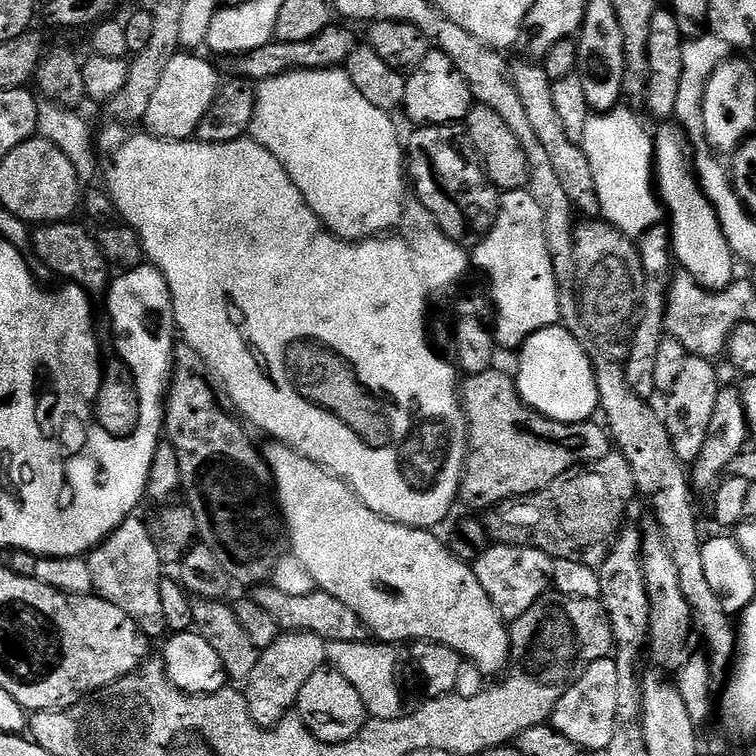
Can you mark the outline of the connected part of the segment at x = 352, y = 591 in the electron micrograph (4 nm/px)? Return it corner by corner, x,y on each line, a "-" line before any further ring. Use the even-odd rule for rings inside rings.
279,442
269,443
269,448
263,449
262,455
264,461
268,463
268,468
272,472
274,481
274,492
278,497
284,527
286,529
286,540
290,545
291,555
298,558
298,562
302,562
302,566
306,566
306,570
310,570
310,578
313,585
319,591
326,594
334,594
334,598
338,598
338,602
350,606
350,610
354,610
354,614
358,614
358,618
364,623
365,629
377,641
399,645
399,640
408,640
407,642
415,642
418,640
429,640
432,644
445,644
450,646
457,652
467,663
478,666
478,670
483,672
485,677
492,678
495,672
503,673
510,664
510,628
509,625
498,614
498,610
494,610
494,602
490,602
490,598
486,594
486,590
482,590
482,582
478,582
473,565
471,563
459,560
453,556
448,549
447,543
443,539
440,540
432,530
423,528
411,528
405,524
396,524
393,520
387,520
385,516
379,516
374,510
362,503
356,497
356,493
340,479
339,476
332,475
326,468
321,468
319,464
315,464
313,460
307,460
301,452
295,452
286,444

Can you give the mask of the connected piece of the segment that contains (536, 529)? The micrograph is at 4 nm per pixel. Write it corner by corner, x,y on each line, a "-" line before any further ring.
619,454
563,472
554,482
528,496
504,500
483,513
489,541
542,550
553,560
582,562
599,569
612,552
612,543
625,527
628,503
637,495
634,474

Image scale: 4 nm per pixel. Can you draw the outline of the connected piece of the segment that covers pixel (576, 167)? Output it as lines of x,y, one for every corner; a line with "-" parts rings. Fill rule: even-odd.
520,58
517,61
517,64
511,65
514,90
518,90
518,98
522,98
522,107
526,109
530,127
534,130
534,138
542,141
542,146
556,171
556,177
562,181
562,190
566,190
573,209
577,213
585,212
583,214
585,217
595,217
600,211
600,203
594,186
594,170
590,170
590,158
586,158
583,147
570,142
570,137
566,135
566,130
562,127
562,122
554,107
552,80
539,63
527,58

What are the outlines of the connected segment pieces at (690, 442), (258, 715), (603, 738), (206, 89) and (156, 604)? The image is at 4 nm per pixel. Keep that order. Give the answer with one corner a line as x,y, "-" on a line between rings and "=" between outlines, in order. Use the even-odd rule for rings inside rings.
688,356
682,365
679,378
666,393
668,409
663,409
662,419
668,428
668,437
672,443
674,454
680,463
691,466
696,463
698,454
702,454
702,446
706,446
706,434
710,430
710,418
714,418
714,402
718,402
718,394
722,387
720,376
716,373
717,365
700,356
=
284,632
276,639
274,646
263,649
258,666
254,666
242,688
253,722
259,728
269,729
284,721
285,716
295,709
298,694
302,694
302,686
306,686
310,674
325,667
327,659
327,643
313,632
=
615,659
599,660
594,662
594,666
586,669
586,674
562,694
558,706
554,706
552,711
551,725
558,730
558,734
566,734
570,742
578,742
578,746
583,748
585,753
603,753
610,746
610,738
614,738
614,722
618,718
618,666
=
184,50
170,58
170,66
166,66
166,74
162,74
162,82
158,82
158,90
154,90
150,97
150,106
146,106
142,124
148,127
145,128
147,135
160,140
190,140
195,137
206,110
210,110
222,87
215,66
196,55
200,54
=
136,519
123,520
106,539
87,553
90,578
95,595
118,606
118,610
126,610
126,614
134,618
134,622
145,636
163,637
166,629
160,589
162,565
158,550
154,550
154,542
148,533
148,524

